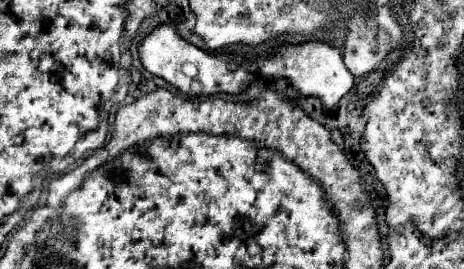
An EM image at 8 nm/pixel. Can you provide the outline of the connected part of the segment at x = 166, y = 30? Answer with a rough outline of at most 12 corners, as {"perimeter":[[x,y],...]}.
{"perimeter":[[170,23],[140,45],[142,65],[182,93],[240,93],[228,55],[184,41]]}

